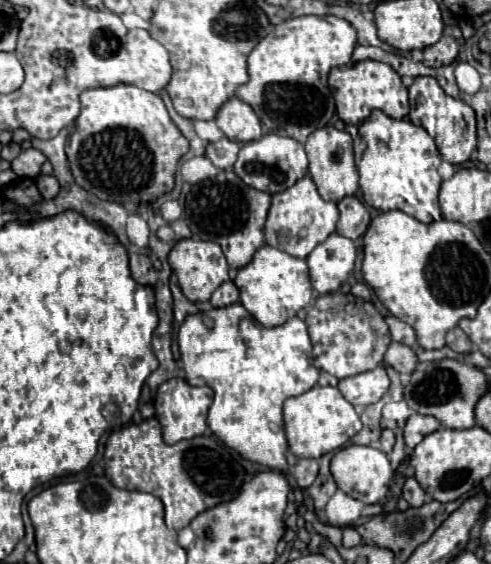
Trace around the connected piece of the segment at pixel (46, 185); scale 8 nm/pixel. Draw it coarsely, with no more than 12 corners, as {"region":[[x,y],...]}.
{"region":[[39,174],[35,186],[43,198],[55,198],[59,182],[55,176]]}

